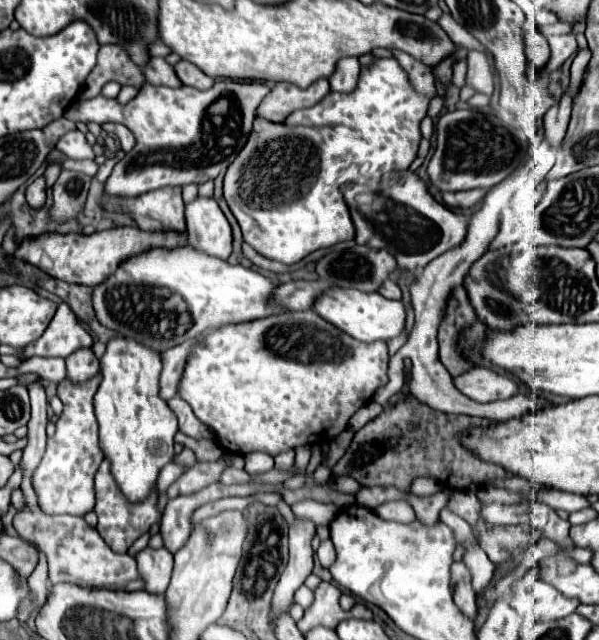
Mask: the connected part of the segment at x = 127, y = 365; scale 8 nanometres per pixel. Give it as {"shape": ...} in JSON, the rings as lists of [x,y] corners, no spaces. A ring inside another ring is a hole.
{"shape":[[[112,337],[106,343],[104,355],[100,357],[102,383],[98,387],[98,393],[94,395],[94,409],[100,425],[100,445],[102,449],[106,449],[104,457],[112,461],[112,473],[116,477],[120,491],[130,501],[142,501],[152,491],[160,469],[174,457],[172,439],[178,431],[178,423],[176,423],[176,415],[168,409],[166,401],[162,401],[158,395],[160,371],[162,371],[160,353],[130,337]]]}

